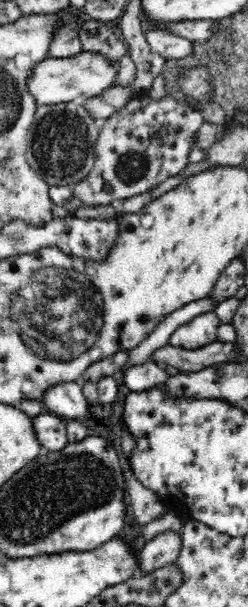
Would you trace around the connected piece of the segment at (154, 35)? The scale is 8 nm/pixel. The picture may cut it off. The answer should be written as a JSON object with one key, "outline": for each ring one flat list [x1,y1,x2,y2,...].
{"outline":[[164,29,143,30,145,41,150,48,164,58,184,58,191,53,191,41,180,38]]}

